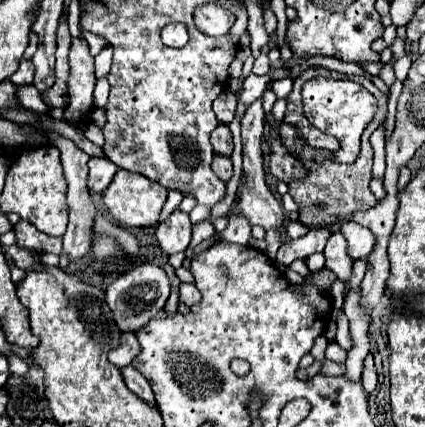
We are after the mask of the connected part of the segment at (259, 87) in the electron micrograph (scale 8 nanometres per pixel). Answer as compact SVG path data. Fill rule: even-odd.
M250 74L250 76L246 76L244 78L244 90L240 92L240 96L238 96L238 102L242 102L242 104L252 104L252 100L256 100L262 92L264 92L264 88L266 88L266 82L270 80L270 76L254 76L254 74Z

